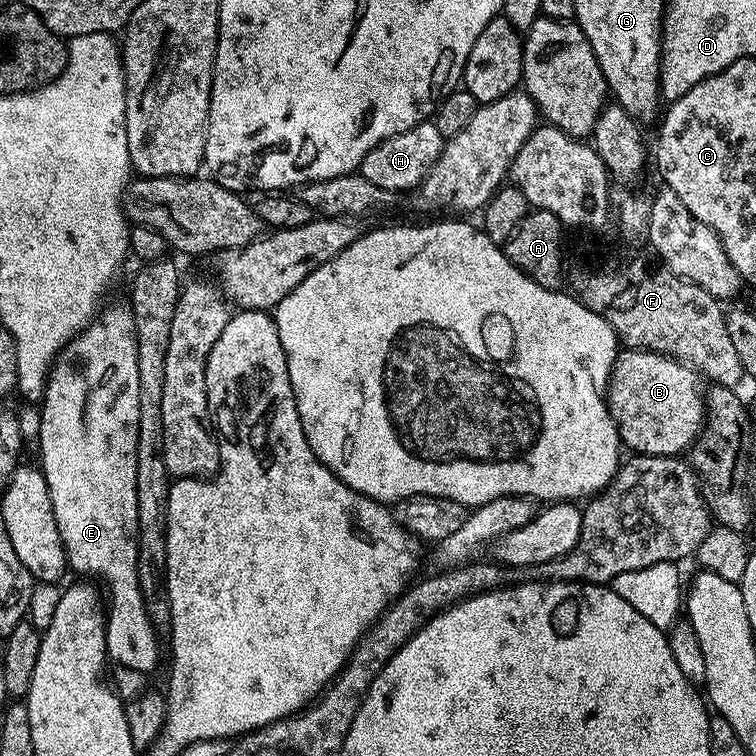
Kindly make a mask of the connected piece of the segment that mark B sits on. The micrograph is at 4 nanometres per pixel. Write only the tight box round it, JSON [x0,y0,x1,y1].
[606,350,706,457]

